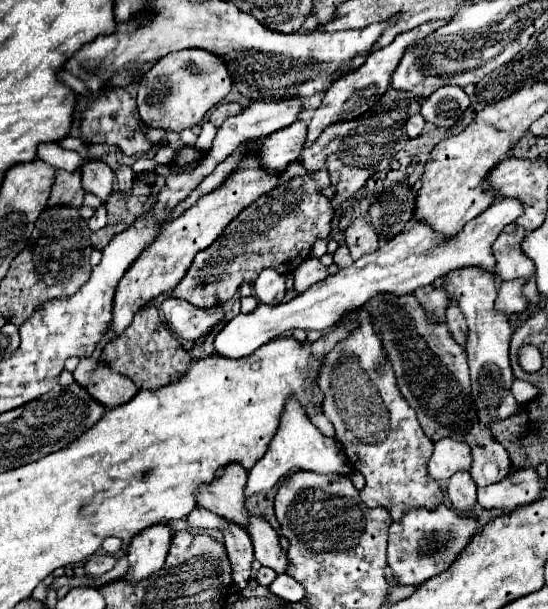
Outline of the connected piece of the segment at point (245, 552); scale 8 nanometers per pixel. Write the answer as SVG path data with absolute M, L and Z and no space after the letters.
M224 521L222 533L224 533L224 543L226 543L226 551L232 563L232 577L234 583L244 589L252 577L252 561L254 561L254 551L252 551L252 541L250 535L244 527L236 525L236 523L228 523Z

